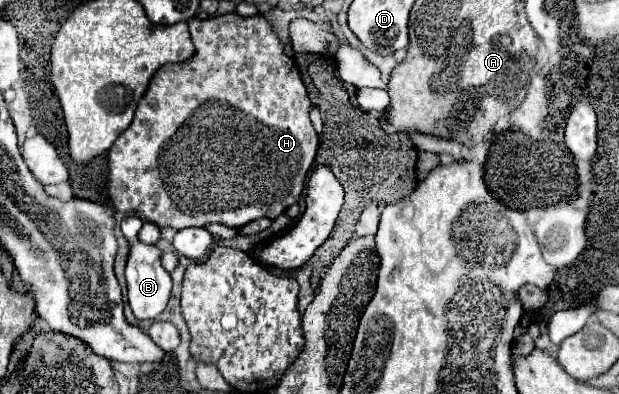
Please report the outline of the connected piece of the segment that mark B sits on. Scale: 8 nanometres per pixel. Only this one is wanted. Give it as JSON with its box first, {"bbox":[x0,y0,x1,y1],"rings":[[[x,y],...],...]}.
{"bbox":[120,216,172,320],"rings":[[[126,216],[120,224],[120,230],[124,234],[124,238],[128,240],[130,244],[130,254],[128,254],[128,262],[126,262],[126,282],[128,282],[128,302],[130,302],[130,308],[134,312],[134,316],[138,320],[154,320],[168,304],[168,298],[170,298],[170,290],[172,290],[172,278],[170,274],[164,270],[162,262],[160,262],[160,256],[162,256],[162,250],[158,246],[148,246],[144,242],[140,242],[138,238],[138,232],[142,228],[142,220],[138,216]]]}

